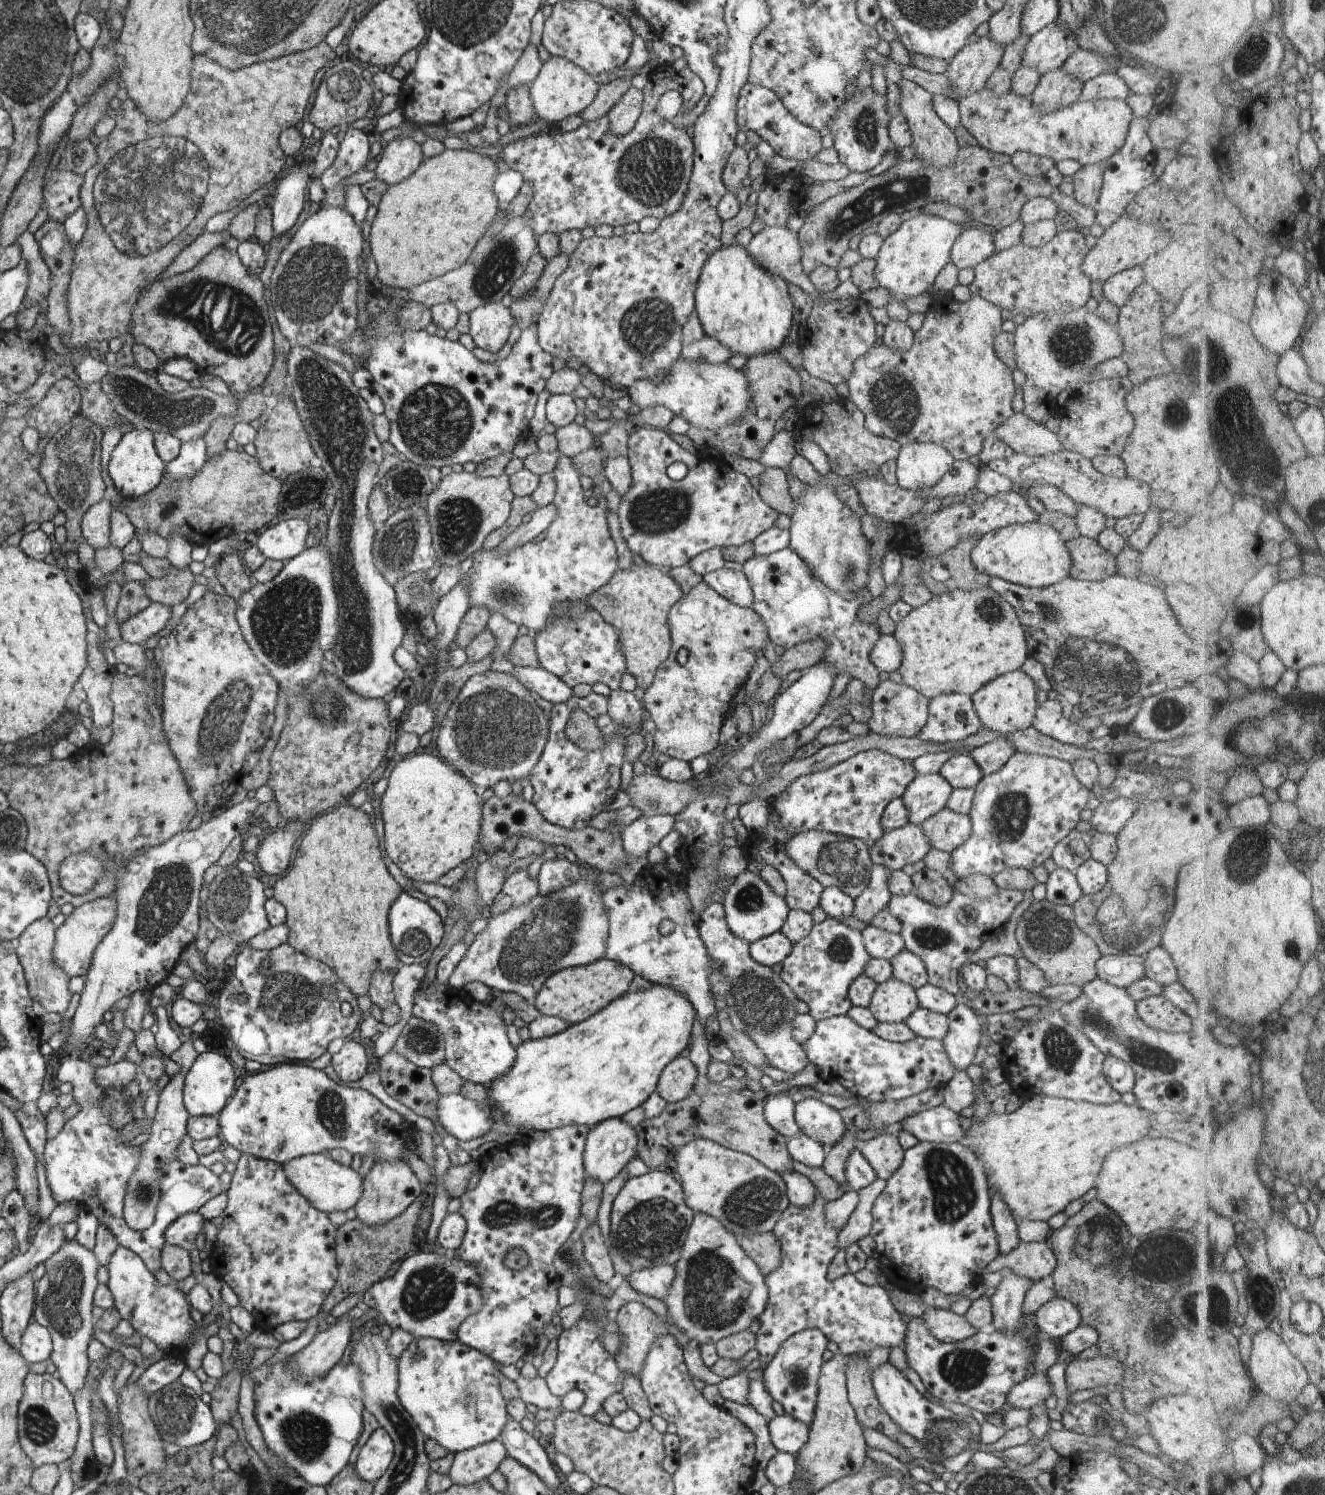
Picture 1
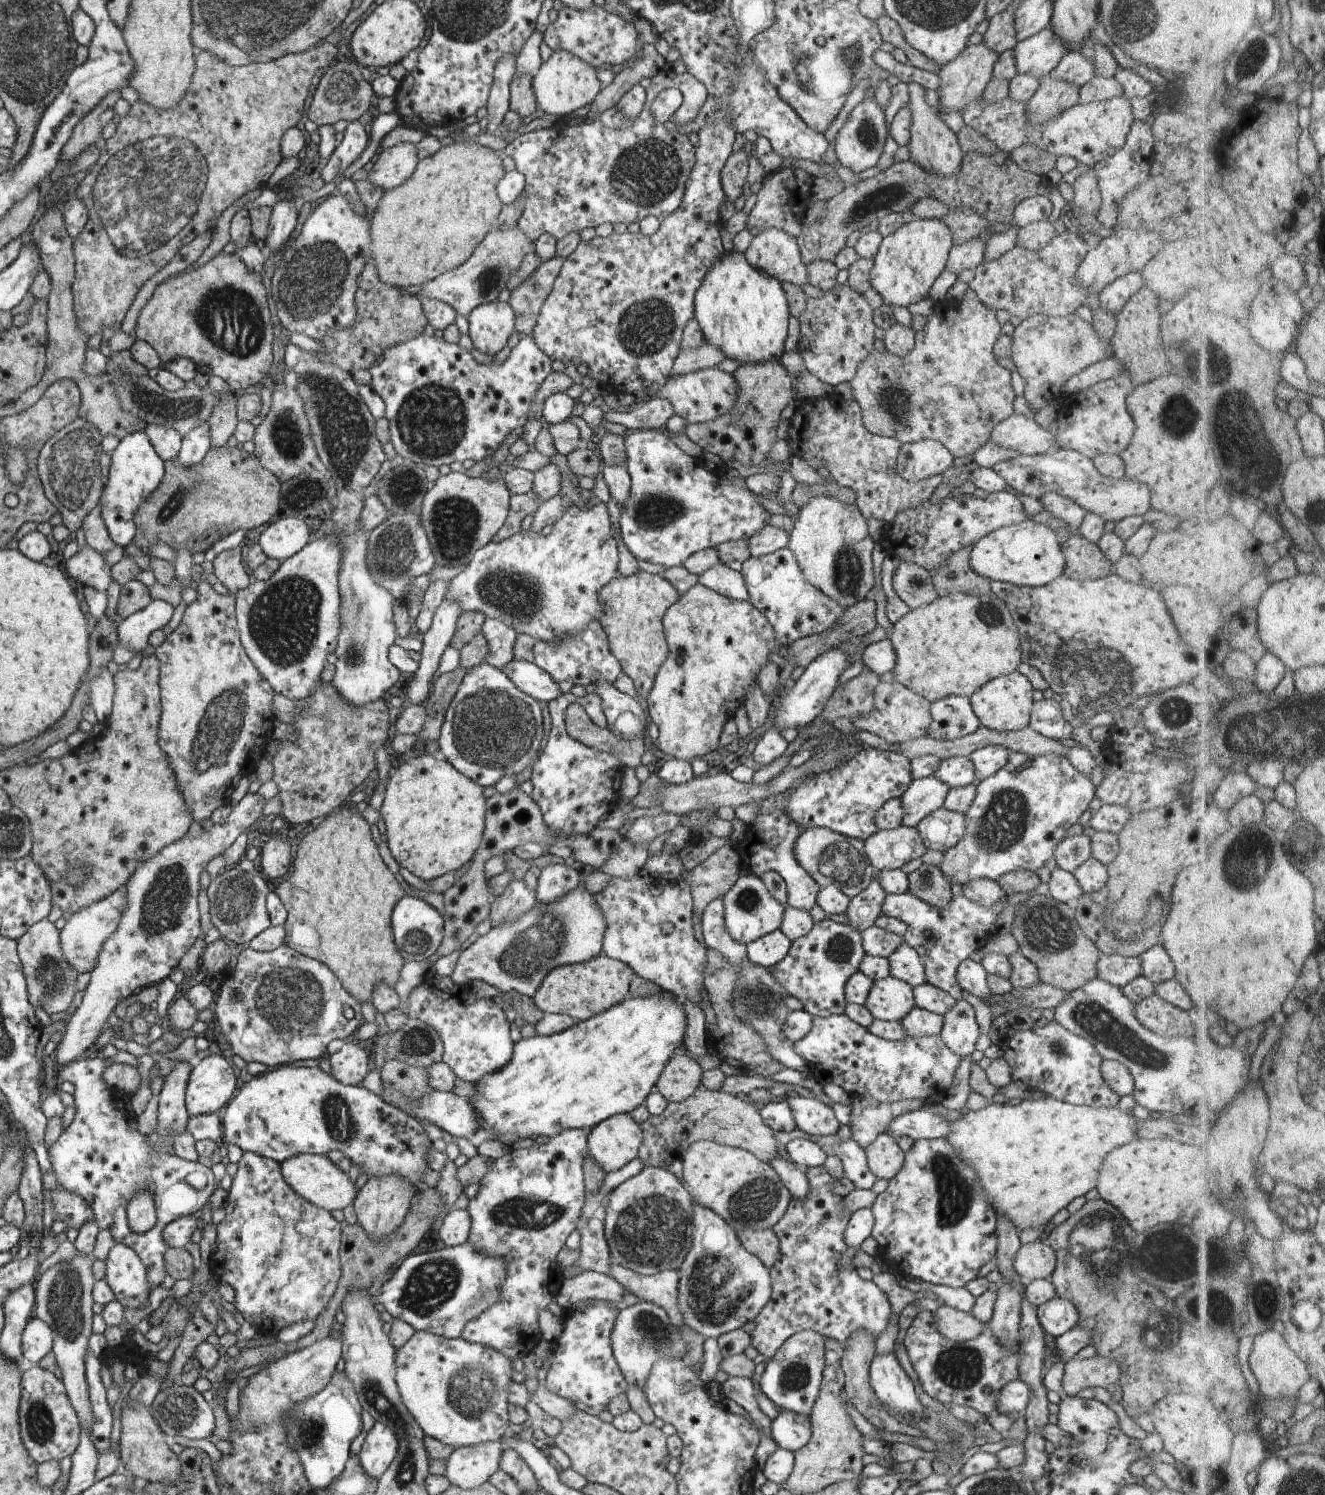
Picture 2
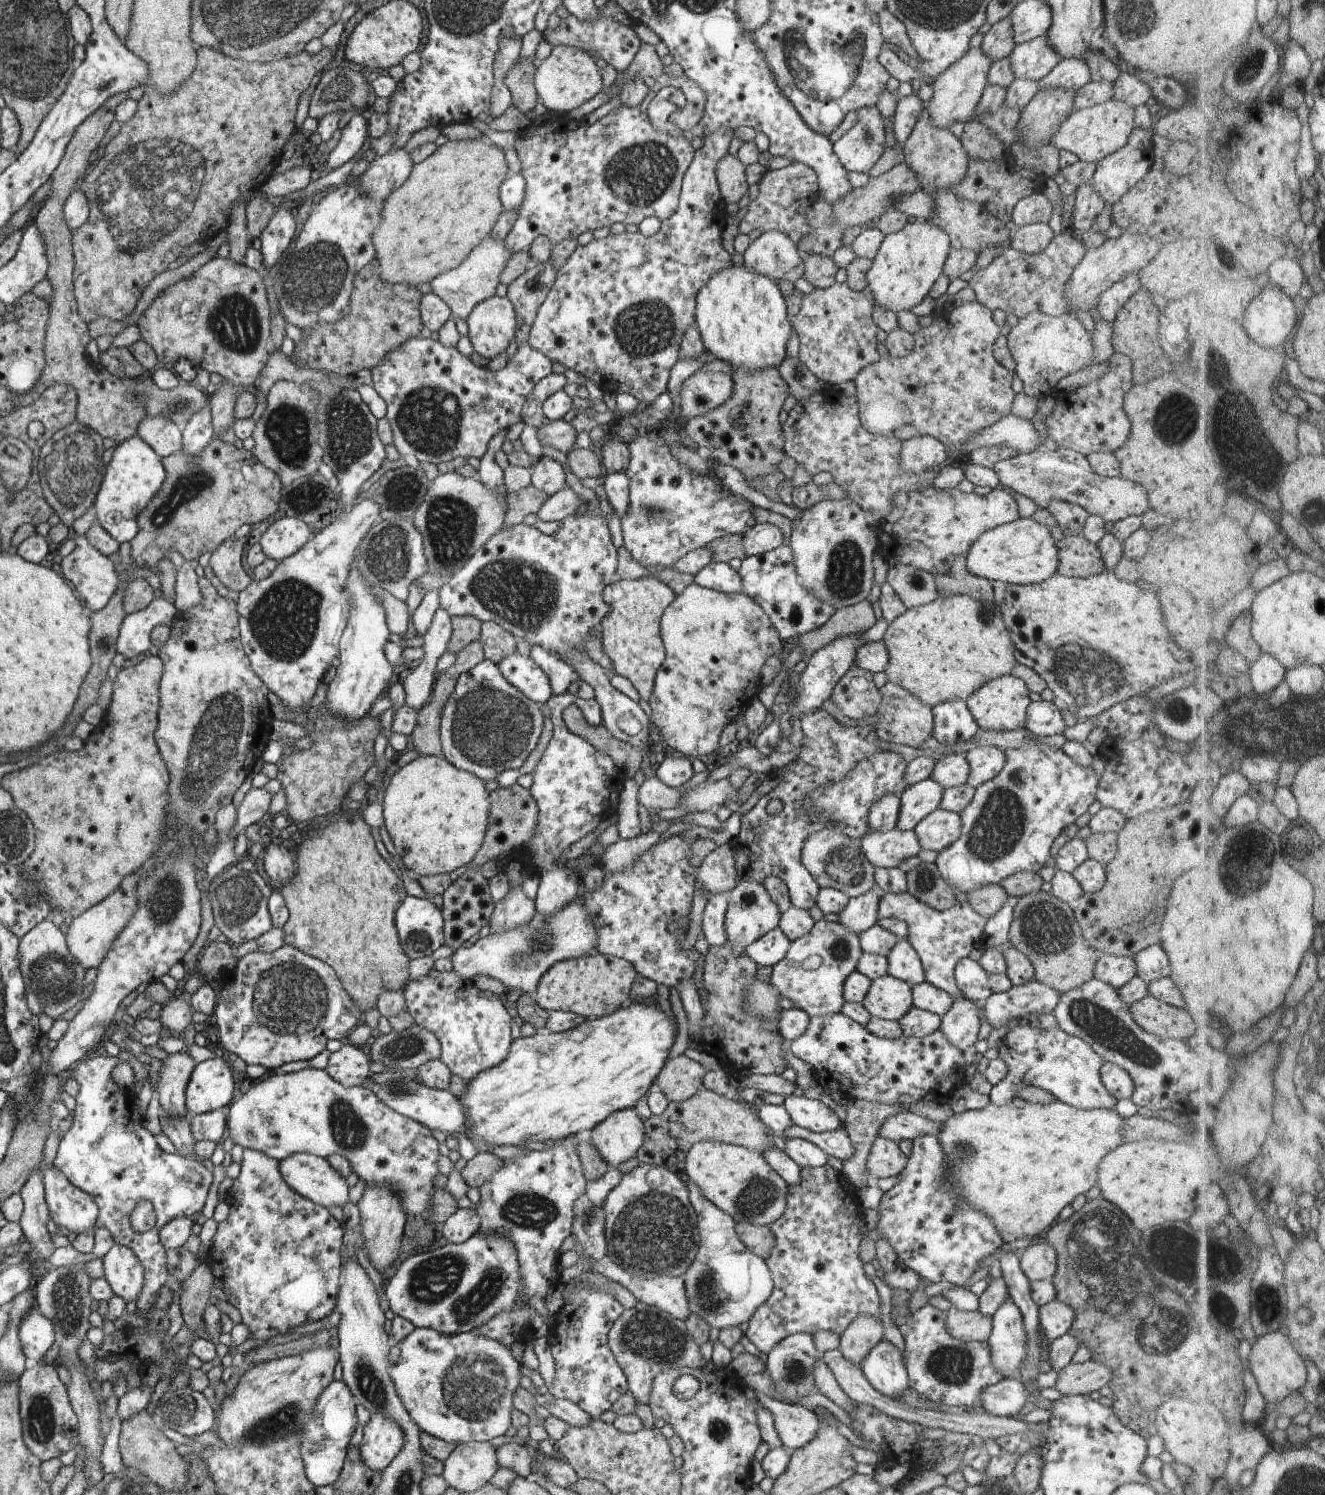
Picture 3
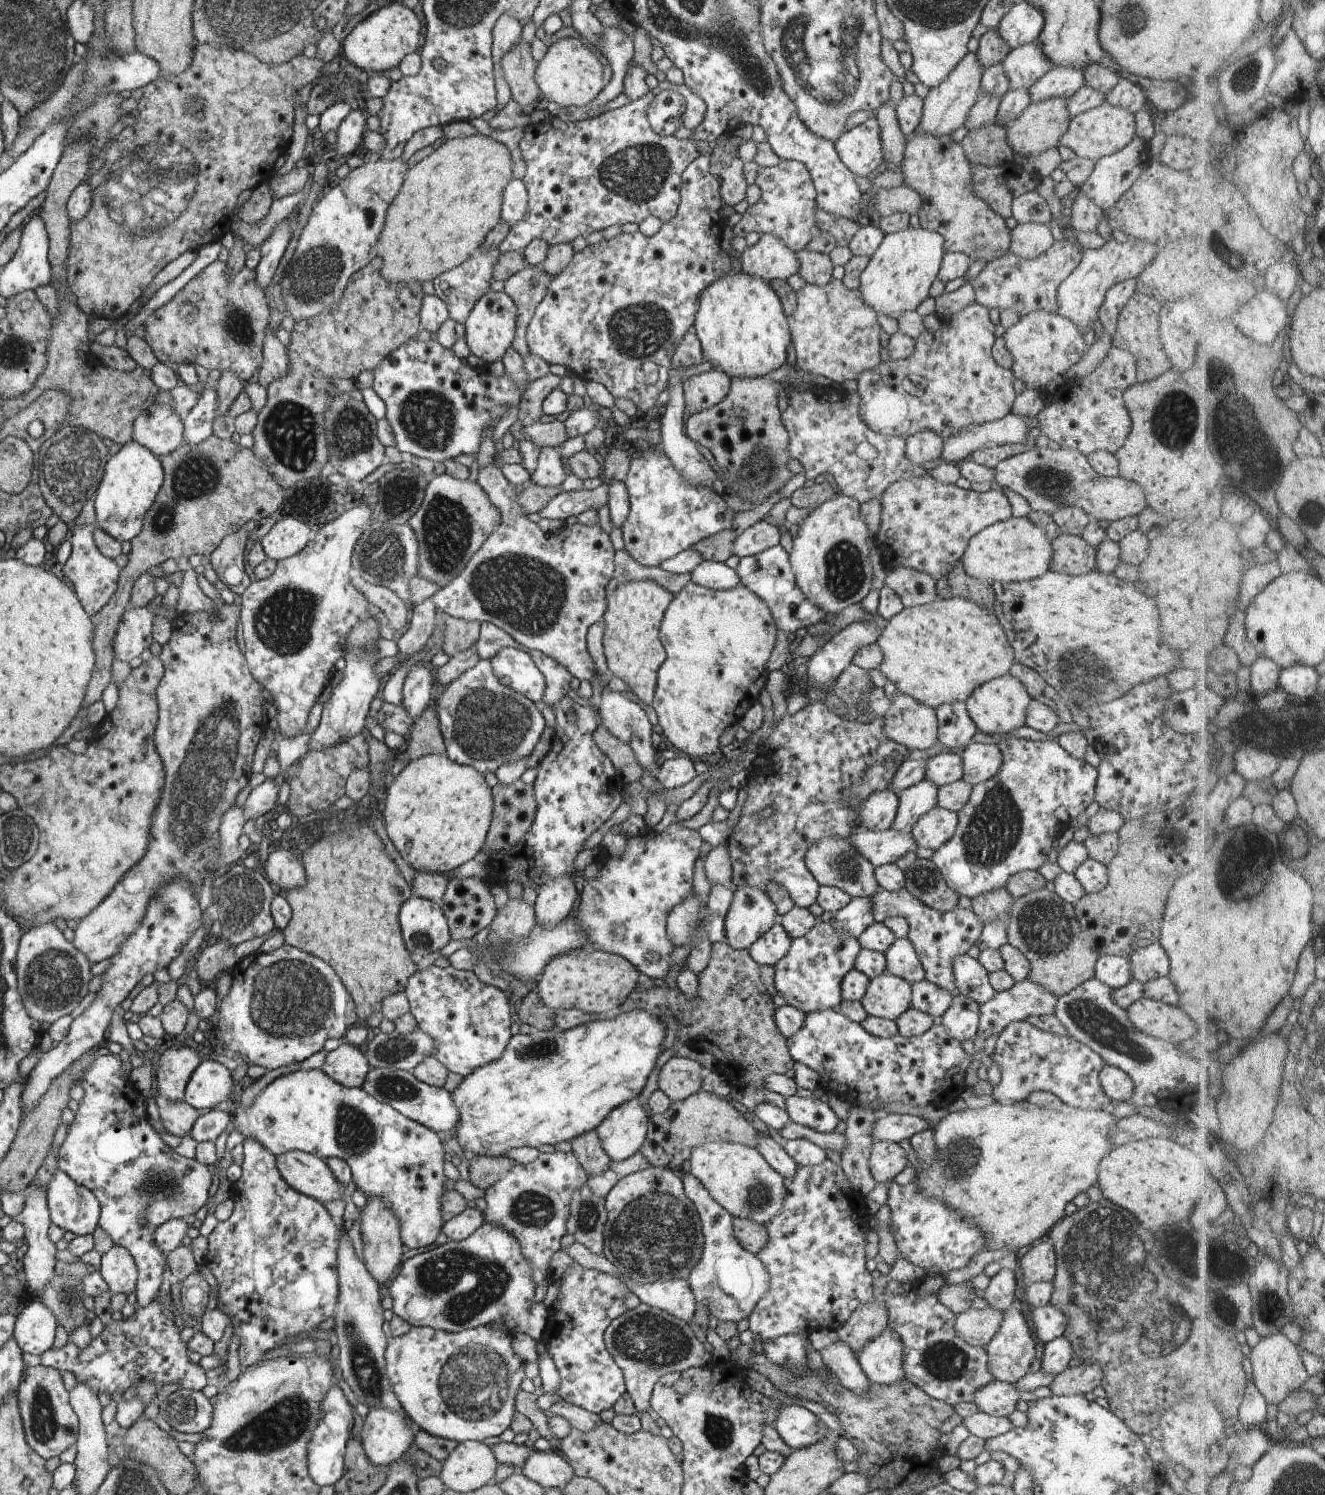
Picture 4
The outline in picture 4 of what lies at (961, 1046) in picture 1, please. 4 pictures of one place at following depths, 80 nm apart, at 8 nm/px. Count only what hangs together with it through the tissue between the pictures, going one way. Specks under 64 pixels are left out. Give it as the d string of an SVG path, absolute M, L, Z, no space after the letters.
M958 994L939 1021L958 1042L973 1040L979 1027L979 1004L968 996Z

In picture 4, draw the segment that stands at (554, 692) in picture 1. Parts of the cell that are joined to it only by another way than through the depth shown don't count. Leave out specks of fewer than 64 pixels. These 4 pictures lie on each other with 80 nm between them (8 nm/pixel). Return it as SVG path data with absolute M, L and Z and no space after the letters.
M506 647L490 660L494 674L505 687L519 692L532 702L542 700L546 681L527 650Z

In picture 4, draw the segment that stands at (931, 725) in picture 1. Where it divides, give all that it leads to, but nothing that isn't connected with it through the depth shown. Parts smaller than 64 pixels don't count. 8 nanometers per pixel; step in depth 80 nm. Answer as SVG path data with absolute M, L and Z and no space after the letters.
M965 702L940 705L936 710L939 742L945 750L966 748L977 726L968 714Z

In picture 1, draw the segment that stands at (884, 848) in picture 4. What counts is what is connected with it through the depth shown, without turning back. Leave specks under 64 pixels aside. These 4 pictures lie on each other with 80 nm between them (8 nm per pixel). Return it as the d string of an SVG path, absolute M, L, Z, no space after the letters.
M909 823L902 826L902 828L884 831L884 834L874 842L874 846L867 848L869 859L872 860L872 863L879 866L886 866L890 871L903 870L904 866L923 860L931 849L932 846L930 846L928 838L926 838L926 834L924 834L922 826Z

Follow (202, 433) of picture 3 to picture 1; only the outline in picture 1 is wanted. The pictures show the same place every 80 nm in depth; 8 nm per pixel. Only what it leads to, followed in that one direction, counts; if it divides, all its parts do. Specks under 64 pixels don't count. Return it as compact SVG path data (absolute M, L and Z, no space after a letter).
M196 438L190 442L183 442L179 456L167 463L167 472L172 480L182 482L196 476L208 460L207 446L203 438Z

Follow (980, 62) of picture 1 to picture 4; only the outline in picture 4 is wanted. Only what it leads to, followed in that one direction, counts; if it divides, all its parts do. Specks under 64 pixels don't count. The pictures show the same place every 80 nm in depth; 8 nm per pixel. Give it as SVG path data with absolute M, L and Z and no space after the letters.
M968 52L964 58L952 69L942 84L929 90L923 98L923 113L918 123L916 133L930 133L932 136L950 135L960 128L967 119L970 109L976 104L981 92L981 78L983 70L976 55Z

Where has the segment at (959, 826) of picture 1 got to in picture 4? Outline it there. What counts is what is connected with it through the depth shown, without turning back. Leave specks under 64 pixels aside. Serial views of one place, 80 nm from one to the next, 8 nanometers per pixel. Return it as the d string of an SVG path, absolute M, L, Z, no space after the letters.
M931 808L911 829L917 846L939 849L947 840L951 840L958 826L959 813L947 808Z

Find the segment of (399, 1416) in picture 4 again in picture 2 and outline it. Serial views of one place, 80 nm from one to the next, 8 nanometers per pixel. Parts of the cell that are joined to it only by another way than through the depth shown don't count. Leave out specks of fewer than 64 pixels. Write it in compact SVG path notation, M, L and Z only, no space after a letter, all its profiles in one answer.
M376 1421L366 1435L359 1453L360 1466L370 1478L380 1479L386 1472L398 1451L398 1440L394 1430Z

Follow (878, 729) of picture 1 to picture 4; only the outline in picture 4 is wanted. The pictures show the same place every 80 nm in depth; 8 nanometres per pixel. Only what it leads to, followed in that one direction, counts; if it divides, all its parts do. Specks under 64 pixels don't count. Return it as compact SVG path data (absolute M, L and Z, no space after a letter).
M890 681L883 686L885 696L890 699L889 709L884 716L885 722L885 735L898 744L910 749L918 748L924 750L940 744L938 736L938 721L937 714L933 708L927 707L920 701L914 700L910 695L900 692L900 689Z

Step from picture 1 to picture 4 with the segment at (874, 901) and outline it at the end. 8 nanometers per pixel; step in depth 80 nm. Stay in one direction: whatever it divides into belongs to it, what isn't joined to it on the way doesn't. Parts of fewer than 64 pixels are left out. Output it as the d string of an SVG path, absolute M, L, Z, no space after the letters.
M851 897L851 901L836 911L835 918L828 923L837 931L857 939L874 921L871 897Z

